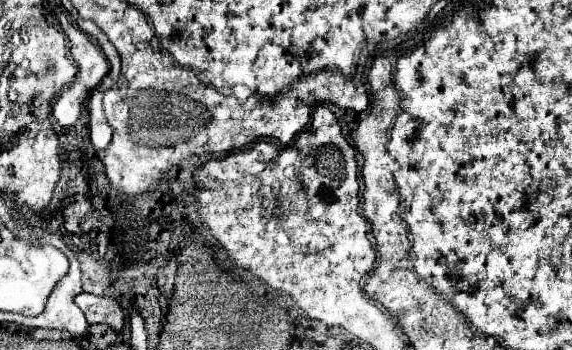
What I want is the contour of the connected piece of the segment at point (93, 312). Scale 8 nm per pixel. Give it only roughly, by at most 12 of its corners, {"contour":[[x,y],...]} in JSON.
{"contour":[[107,296],[75,297],[88,324],[124,327],[124,311]]}

